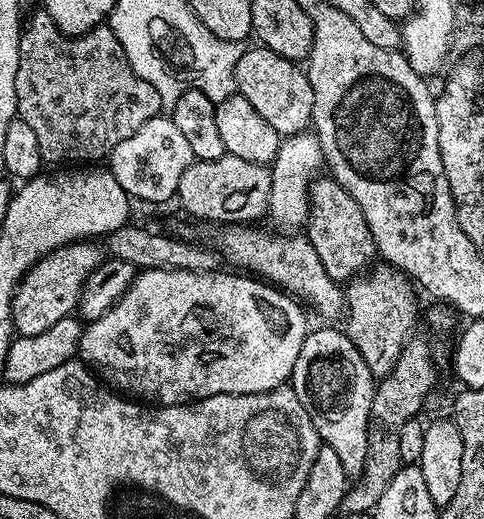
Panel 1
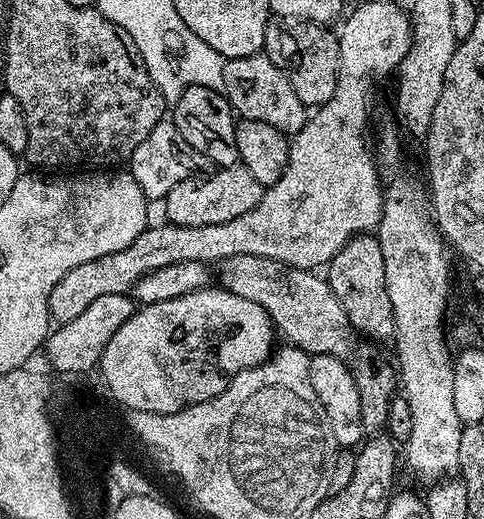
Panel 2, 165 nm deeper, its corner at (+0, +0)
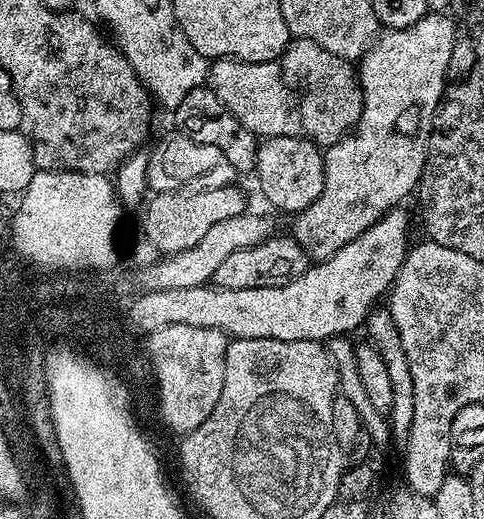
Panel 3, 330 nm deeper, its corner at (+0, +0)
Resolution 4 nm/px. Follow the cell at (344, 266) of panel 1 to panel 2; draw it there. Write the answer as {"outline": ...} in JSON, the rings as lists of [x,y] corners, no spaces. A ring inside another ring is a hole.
{"outline":[[[361,234],[348,240],[326,266],[326,279],[338,302],[342,302],[349,324],[359,335],[361,332],[372,342],[391,341],[395,337],[394,306],[390,306],[386,290],[386,265],[382,263],[382,246],[375,235]]]}

